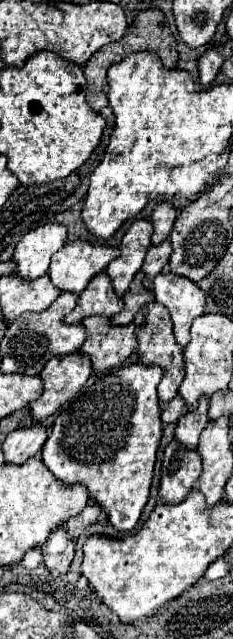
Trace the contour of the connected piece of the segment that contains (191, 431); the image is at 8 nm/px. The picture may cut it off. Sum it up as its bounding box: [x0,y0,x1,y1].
[174,397,208,449]

